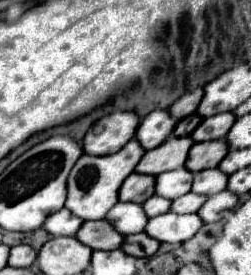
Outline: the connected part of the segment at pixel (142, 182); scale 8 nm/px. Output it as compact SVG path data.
M133 172L119 190L121 202L139 202L143 204L147 198L155 194L155 176Z

